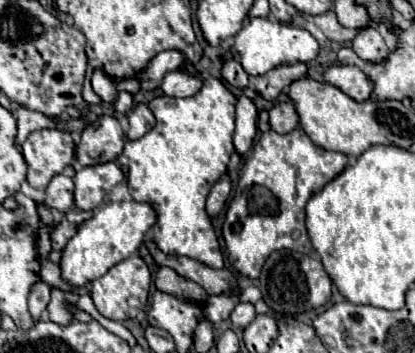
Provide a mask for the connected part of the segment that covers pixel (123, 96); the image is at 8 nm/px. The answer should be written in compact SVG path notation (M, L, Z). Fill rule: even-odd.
M119 92L117 102L115 102L115 110L117 112L129 112L133 106L133 94L131 92Z

